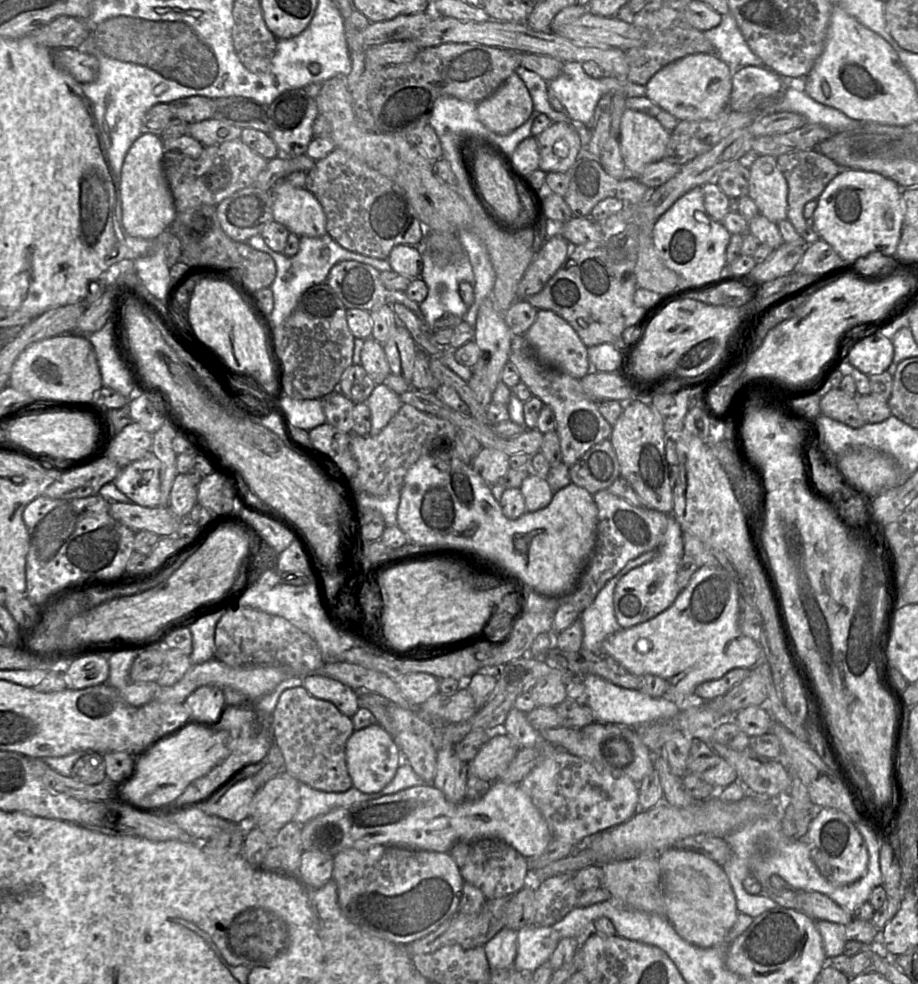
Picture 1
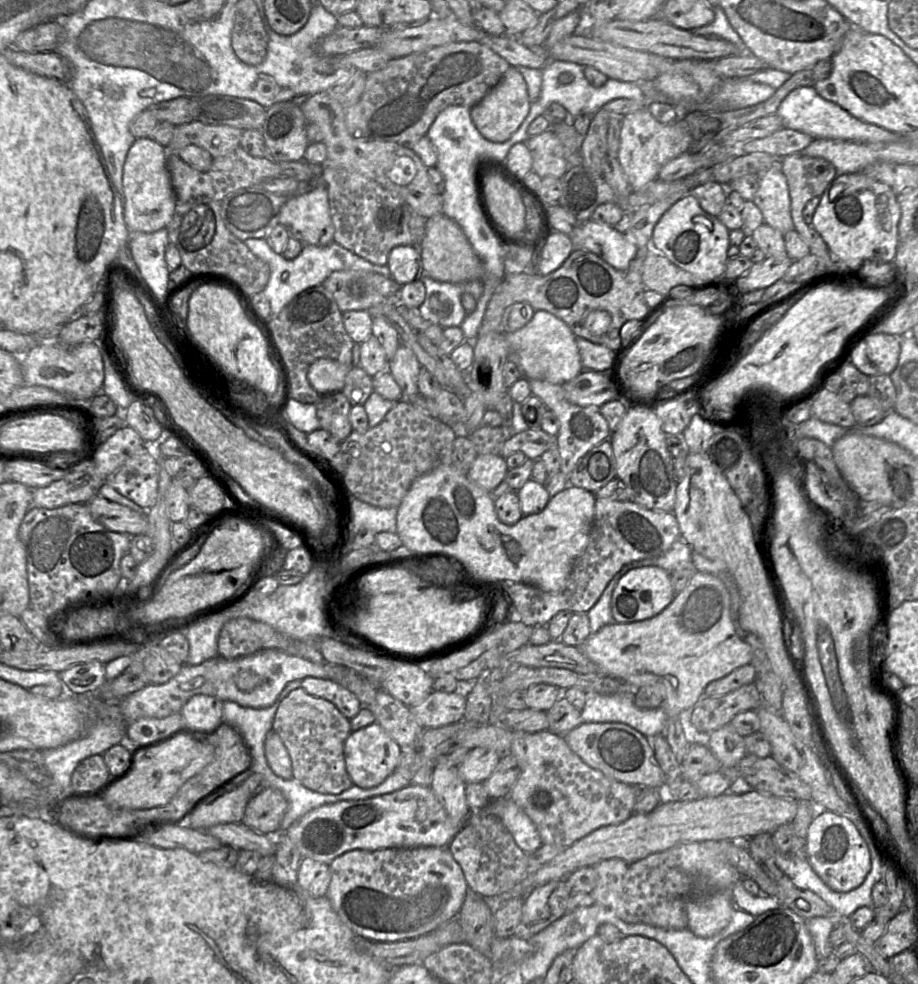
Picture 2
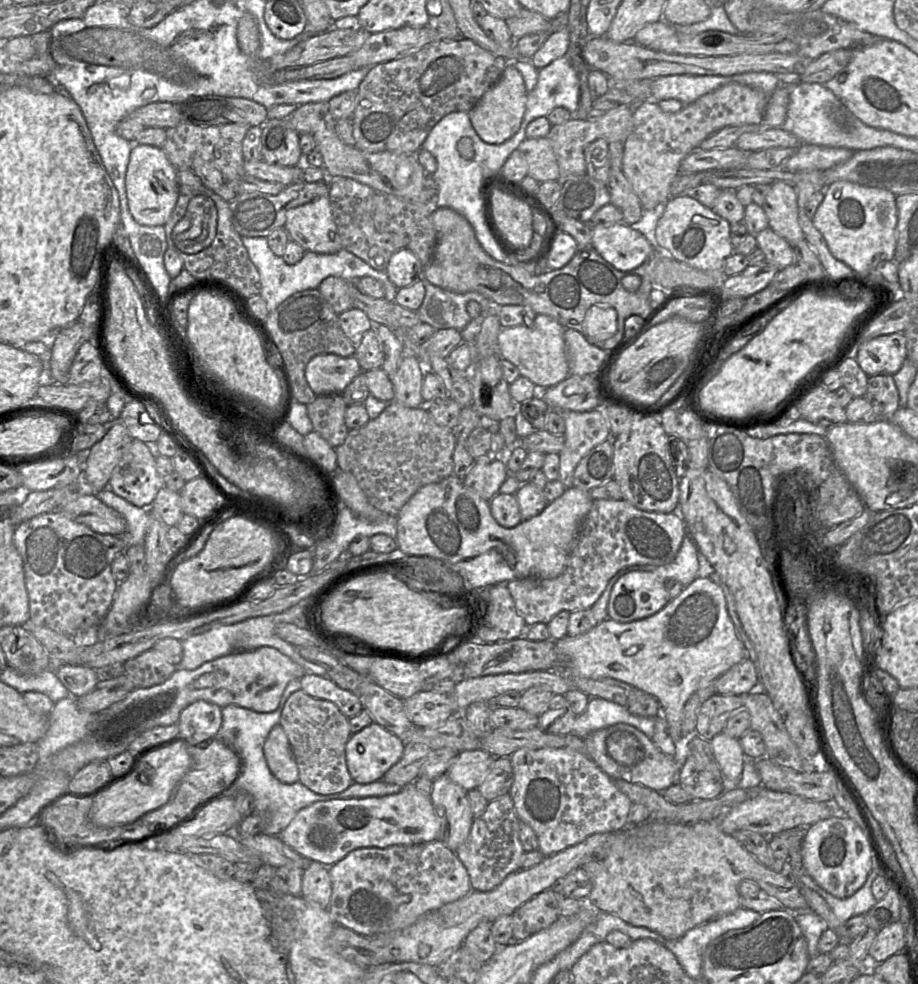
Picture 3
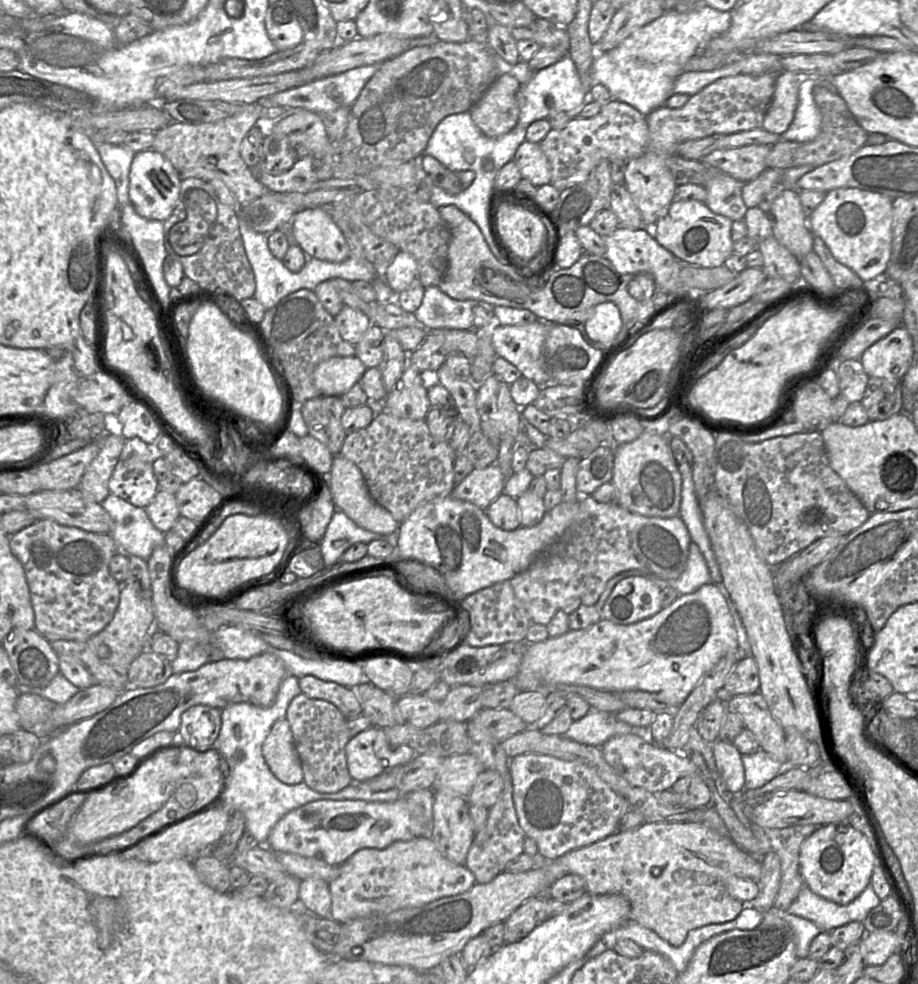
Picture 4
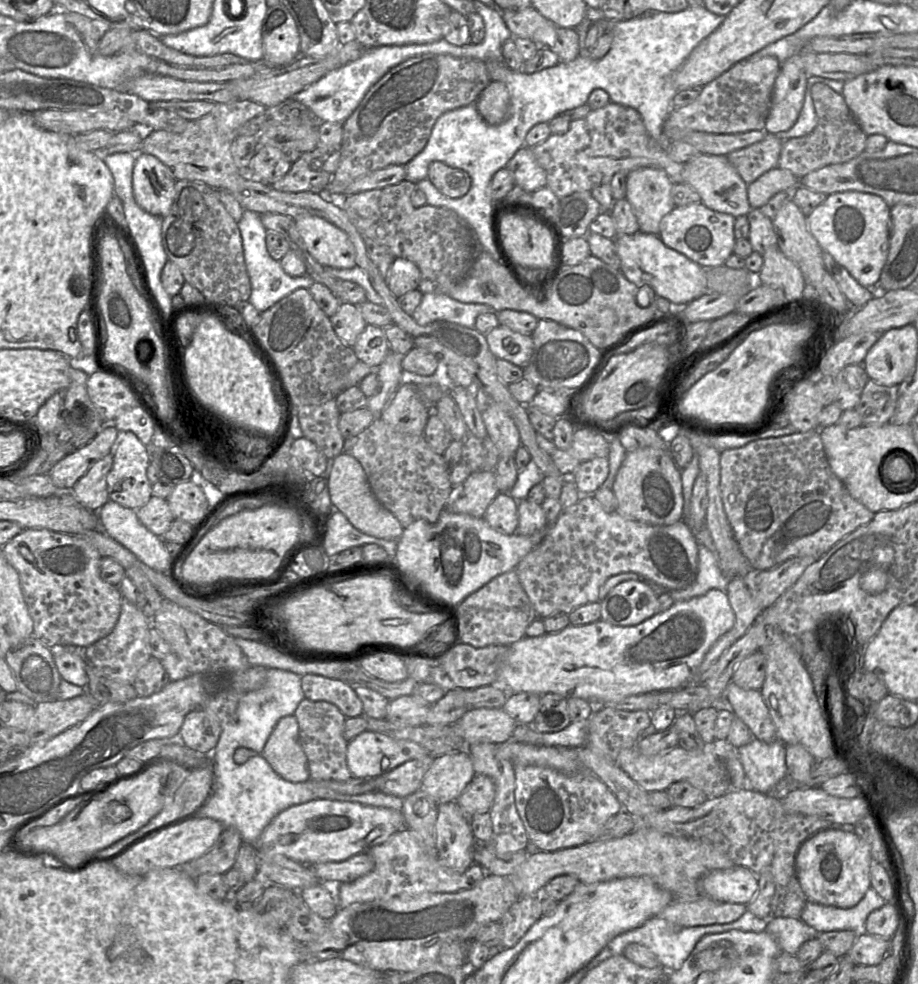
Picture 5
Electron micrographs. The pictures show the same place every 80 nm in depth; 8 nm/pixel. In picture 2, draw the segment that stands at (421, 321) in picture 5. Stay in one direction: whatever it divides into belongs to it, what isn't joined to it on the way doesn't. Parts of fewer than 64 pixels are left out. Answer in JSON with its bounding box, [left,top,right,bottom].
[418,269,483,328]

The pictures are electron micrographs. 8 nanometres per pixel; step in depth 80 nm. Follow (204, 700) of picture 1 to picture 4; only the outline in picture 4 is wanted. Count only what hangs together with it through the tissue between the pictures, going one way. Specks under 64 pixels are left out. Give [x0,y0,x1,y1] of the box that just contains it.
[177,705,222,752]

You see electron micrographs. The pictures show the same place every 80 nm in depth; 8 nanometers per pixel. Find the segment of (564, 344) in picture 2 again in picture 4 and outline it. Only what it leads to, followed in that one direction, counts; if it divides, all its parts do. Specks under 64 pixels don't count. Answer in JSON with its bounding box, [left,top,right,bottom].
[492,319,549,386]

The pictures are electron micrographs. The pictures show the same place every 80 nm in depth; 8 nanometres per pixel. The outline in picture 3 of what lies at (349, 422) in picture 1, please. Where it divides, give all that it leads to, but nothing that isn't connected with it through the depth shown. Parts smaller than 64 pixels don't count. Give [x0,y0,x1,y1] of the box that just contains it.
[306,394,349,448]

